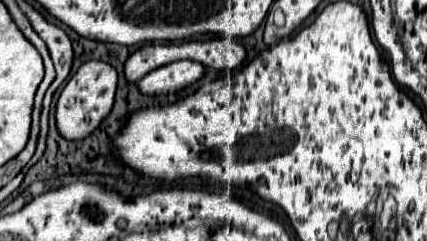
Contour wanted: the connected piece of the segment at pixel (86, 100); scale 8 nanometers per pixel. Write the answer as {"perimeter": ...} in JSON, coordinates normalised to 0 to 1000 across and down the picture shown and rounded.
{"perimeter":[[[204,253],[162,328],[133,419],[133,535],[152,577],[194,577],[255,477],[267,432],[276,303],[246,253]]]}

